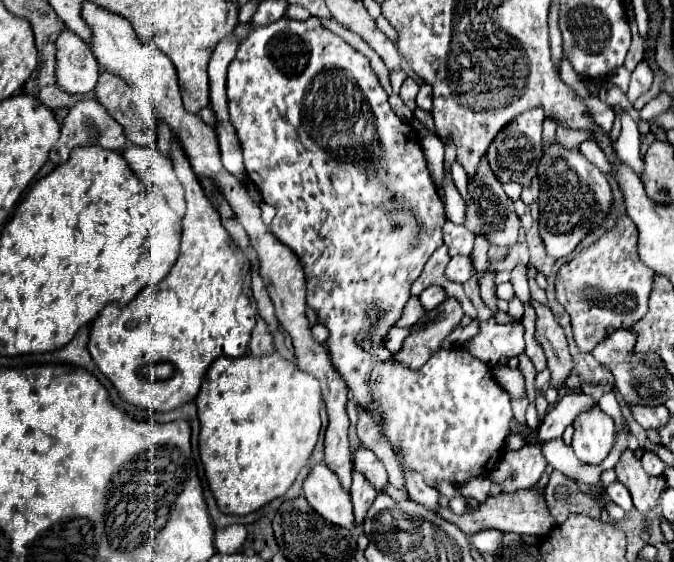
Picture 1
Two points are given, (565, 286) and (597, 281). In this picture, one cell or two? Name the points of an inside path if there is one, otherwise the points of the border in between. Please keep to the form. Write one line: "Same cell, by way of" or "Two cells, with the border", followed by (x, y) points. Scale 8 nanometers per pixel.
Same cell, by way of (581, 278)

